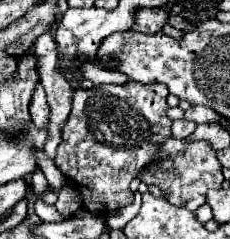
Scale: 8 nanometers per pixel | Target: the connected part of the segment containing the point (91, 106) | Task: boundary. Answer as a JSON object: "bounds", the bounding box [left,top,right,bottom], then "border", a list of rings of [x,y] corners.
{"bounds":[54,82,172,218],"border":[[[126,82],[122,86],[110,86],[100,84],[92,86],[88,90],[76,90],[72,98],[72,112],[68,116],[68,122],[62,128],[62,142],[58,146],[58,154],[54,158],[56,166],[76,182],[84,210],[90,214],[98,214],[102,218],[108,218],[106,212],[116,212],[128,204],[134,202],[134,194],[130,192],[130,182],[140,172],[142,166],[150,164],[158,158],[160,144],[168,140],[172,120],[166,116],[168,104],[166,104],[168,90],[162,84],[140,84],[140,82]]]}

